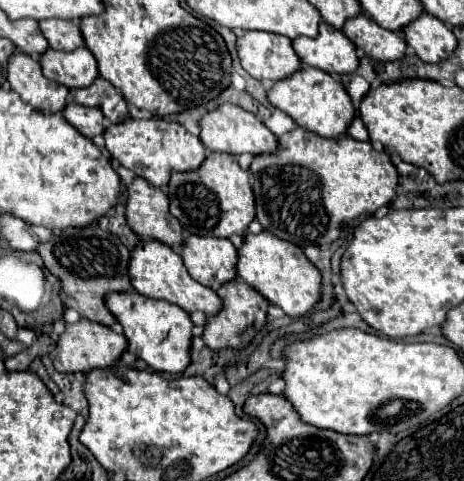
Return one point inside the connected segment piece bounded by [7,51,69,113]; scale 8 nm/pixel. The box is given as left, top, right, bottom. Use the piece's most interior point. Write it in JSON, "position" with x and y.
{"position":[25,75]}

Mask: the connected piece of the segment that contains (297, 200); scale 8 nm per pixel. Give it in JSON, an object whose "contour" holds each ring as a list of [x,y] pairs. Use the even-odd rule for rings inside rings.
{"contour":[[[297,127],[297,129],[293,129],[291,133],[281,135],[281,137],[279,137],[279,143],[281,143],[281,147],[279,147],[275,153],[257,155],[257,157],[253,159],[253,163],[251,163],[251,169],[249,169],[249,171],[251,171],[253,193],[255,193],[255,203],[257,203],[257,221],[263,225],[263,229],[267,229],[269,233],[273,233],[275,237],[285,239],[285,241],[289,241],[289,243],[293,243],[293,245],[297,245],[297,247],[301,247],[301,249],[311,247],[311,245],[315,245],[315,247],[319,247],[319,249],[329,249],[331,243],[339,239],[339,227],[341,227],[343,223],[353,221],[353,219],[357,219],[357,217],[361,217],[361,215],[365,215],[365,217],[373,215],[379,207],[391,205],[393,197],[397,195],[397,187],[399,187],[399,173],[397,173],[397,167],[391,163],[391,157],[389,157],[383,149],[375,149],[373,143],[369,143],[369,141],[355,141],[355,139],[351,139],[351,137],[347,137],[347,135],[343,135],[341,139],[325,139],[325,137],[319,137],[319,135],[311,133],[311,131],[305,131],[303,127]]]}

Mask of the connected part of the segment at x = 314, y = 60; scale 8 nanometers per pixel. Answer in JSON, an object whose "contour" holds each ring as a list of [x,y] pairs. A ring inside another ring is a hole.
{"contour":[[[321,23],[319,35],[315,39],[301,37],[293,39],[293,47],[301,57],[303,65],[321,69],[325,73],[355,73],[359,67],[359,57],[353,41],[329,23]]]}

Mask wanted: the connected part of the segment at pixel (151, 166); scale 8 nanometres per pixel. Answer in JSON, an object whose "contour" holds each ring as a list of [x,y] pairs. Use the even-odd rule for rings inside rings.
{"contour":[[[127,119],[127,123],[117,123],[105,129],[105,143],[111,157],[115,157],[123,167],[131,169],[137,177],[147,179],[155,187],[169,183],[171,173],[197,171],[207,159],[207,151],[201,139],[189,133],[177,121],[165,119]]]}

